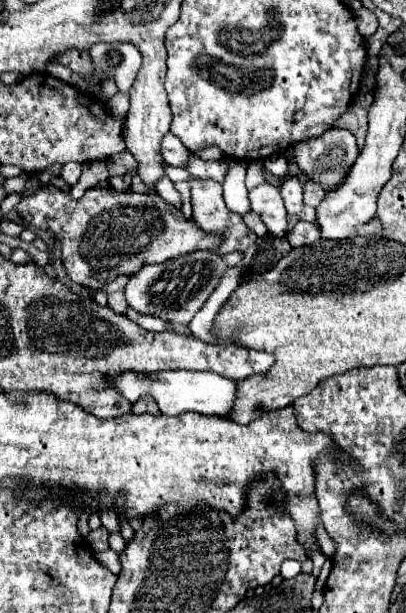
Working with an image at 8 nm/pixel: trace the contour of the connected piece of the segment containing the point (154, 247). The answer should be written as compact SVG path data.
M112 186L104 188L90 188L80 200L74 200L68 192L60 188L42 188L34 194L28 194L20 200L16 206L16 212L20 220L36 230L48 230L60 240L60 252L62 252L62 264L66 268L66 274L72 282L88 286L88 288L102 288L116 276L130 276L138 272L144 264L156 264L166 262L170 258L176 258L180 254L188 254L194 250L216 250L218 242L222 238L214 238L212 234L206 234L204 230L198 230L196 222L192 218L184 218L182 210L174 204L168 204L158 194L136 194L136 192L120 192Z

